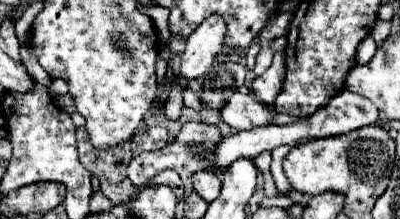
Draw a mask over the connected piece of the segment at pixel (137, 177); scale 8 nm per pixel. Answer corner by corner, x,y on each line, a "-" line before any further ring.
187,122
187,124
183,124
183,128
181,128
181,132
179,132
179,136
177,136
177,140
175,140
173,144
167,144
167,146
161,148
161,150
141,152
139,156
135,156
135,158
129,162
129,180
131,180
135,186
145,186
155,174
159,174
159,172
171,168
171,170
175,170
175,172
181,176
183,186
191,188
191,186
193,186
193,182
191,182
193,172
207,170
207,168
213,164
215,156
213,156
211,152
215,150
215,146
217,146
219,140
221,140
221,132
217,130
217,126
209,126
209,124
203,124
203,122
199,122
199,124

